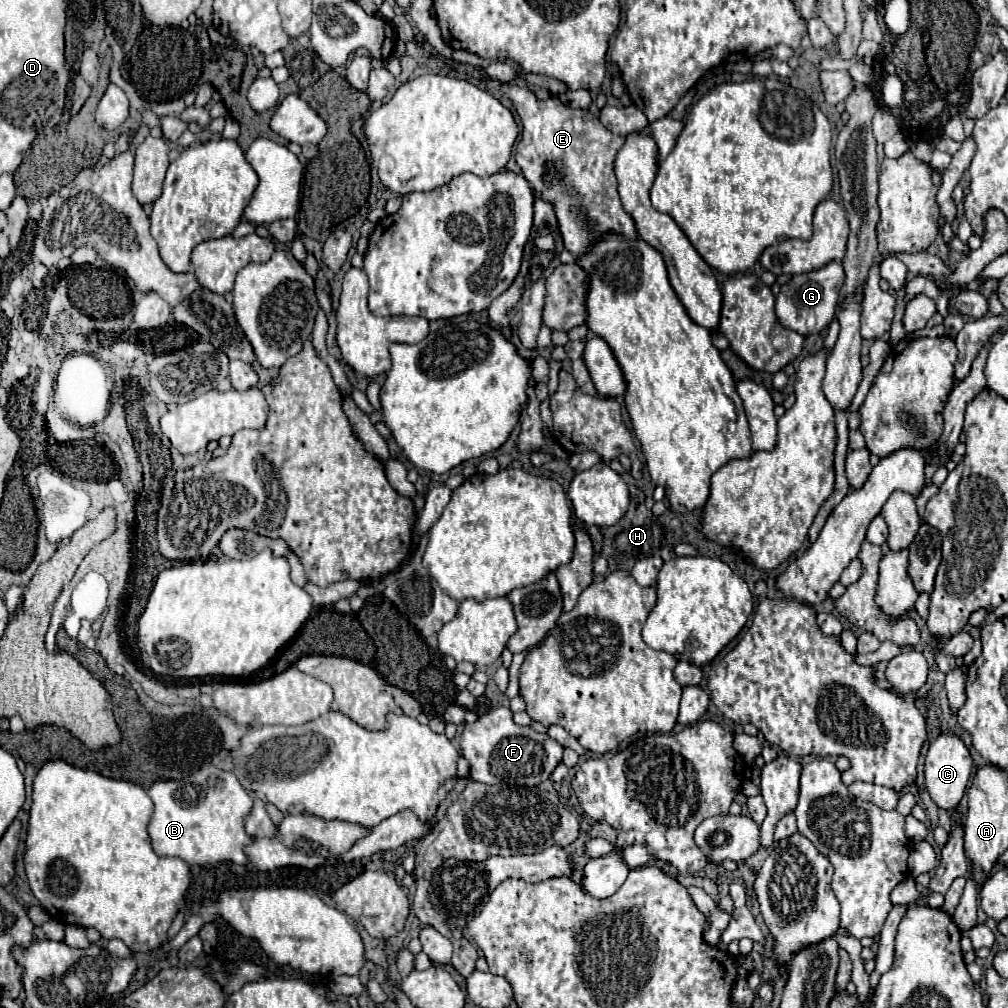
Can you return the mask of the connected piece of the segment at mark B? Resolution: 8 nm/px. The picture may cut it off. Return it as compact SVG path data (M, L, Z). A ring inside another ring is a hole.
M204 765L204 771L196 771L190 777L190 783L156 781L148 789L148 795L154 801L154 817L148 833L158 855L178 857L188 865L198 867L210 867L224 861L234 865L248 863L244 847L252 843L252 837L244 831L244 817L252 809L252 797L234 773Z

